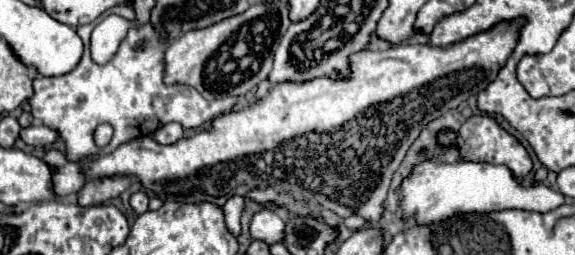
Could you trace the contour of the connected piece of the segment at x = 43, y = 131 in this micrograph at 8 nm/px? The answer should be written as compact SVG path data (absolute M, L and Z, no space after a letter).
M31 124L31 126L23 128L19 136L29 146L47 146L47 144L51 144L51 142L57 140L57 132L53 132L47 126L41 126L41 124L39 126L33 126Z

